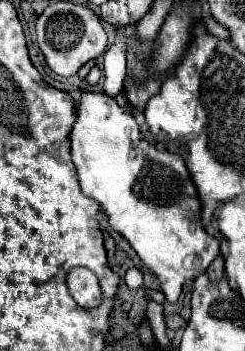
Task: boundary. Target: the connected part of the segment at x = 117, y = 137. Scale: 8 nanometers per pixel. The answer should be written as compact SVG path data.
M83 93L77 103L77 123L71 131L71 159L79 173L81 191L99 201L101 209L109 215L111 227L131 243L141 261L157 275L167 301L175 303L183 285L193 281L197 273L205 273L209 263L219 255L219 239L209 235L201 225L199 193L183 157L145 141L135 119L115 99L105 93Z

